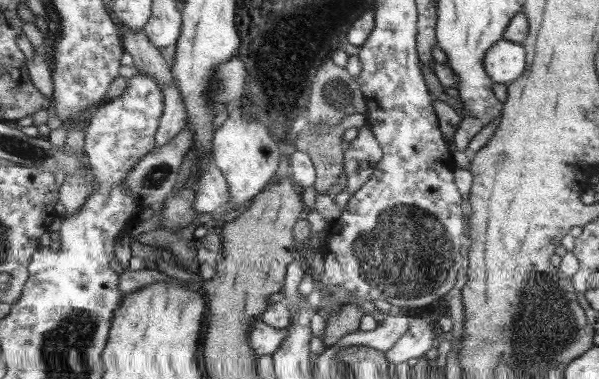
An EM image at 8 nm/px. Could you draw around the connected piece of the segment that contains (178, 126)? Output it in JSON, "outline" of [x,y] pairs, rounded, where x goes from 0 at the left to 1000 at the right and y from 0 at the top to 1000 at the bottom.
{"outline":[[[285,219],[269,237],[272,253],[270,303],[265,314],[260,346],[257,346],[259,388],[277,383],[284,367],[309,335],[311,296],[297,232]]]}

